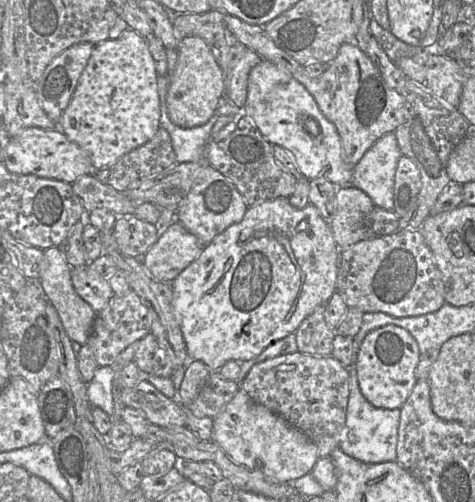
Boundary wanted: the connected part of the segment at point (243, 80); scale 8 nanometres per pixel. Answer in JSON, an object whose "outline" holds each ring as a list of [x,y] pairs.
{"outline":[[[247,48],[232,71],[225,74],[225,96],[241,109],[247,100],[249,73],[261,60],[259,54]]]}

